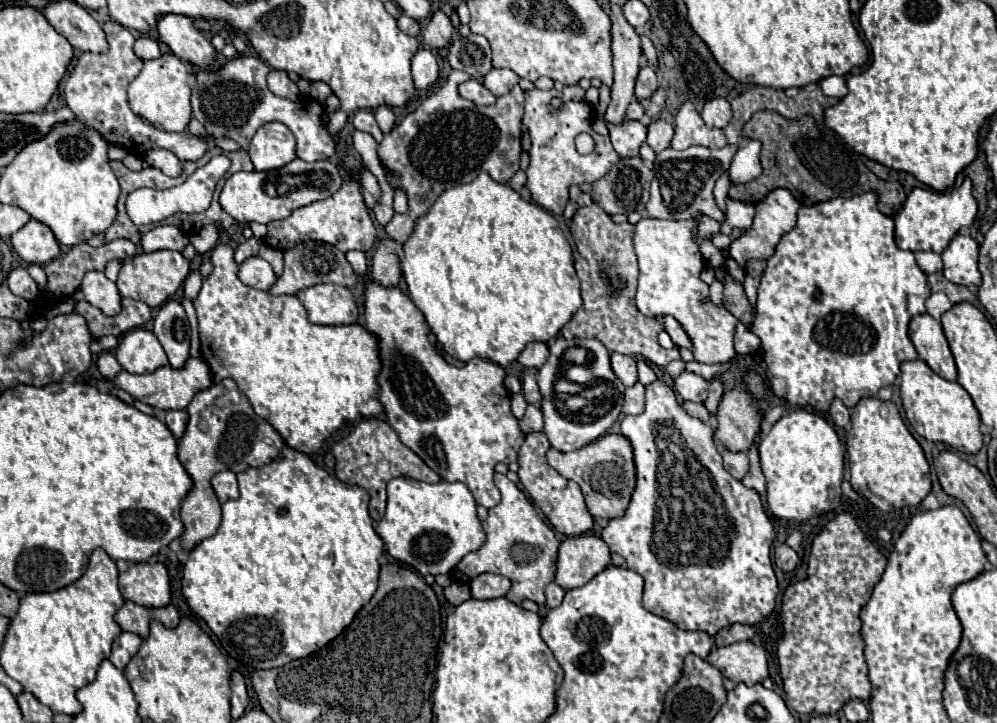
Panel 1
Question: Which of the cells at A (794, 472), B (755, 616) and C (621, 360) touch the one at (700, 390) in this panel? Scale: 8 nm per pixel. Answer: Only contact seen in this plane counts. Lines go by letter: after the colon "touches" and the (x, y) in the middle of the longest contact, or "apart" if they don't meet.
A: apart
B: touches (676, 395)
C: apart

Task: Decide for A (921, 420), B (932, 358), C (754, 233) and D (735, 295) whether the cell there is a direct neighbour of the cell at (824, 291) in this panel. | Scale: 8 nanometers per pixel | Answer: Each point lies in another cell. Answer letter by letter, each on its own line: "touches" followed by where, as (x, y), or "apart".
A: touches (900, 366)
B: touches (910, 338)
C: touches (786, 232)
D: touches (753, 318)

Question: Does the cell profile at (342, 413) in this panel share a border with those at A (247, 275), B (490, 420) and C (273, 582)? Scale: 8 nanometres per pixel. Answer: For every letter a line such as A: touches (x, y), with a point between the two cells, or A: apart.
A: touches (245, 283)
B: touches (380, 367)
C: touches (298, 450)

